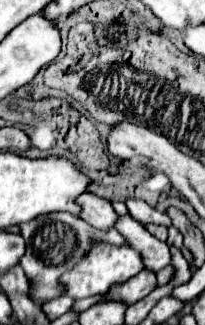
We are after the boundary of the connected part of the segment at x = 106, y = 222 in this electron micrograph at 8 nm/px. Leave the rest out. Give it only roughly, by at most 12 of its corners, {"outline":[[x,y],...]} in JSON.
{"outline":[[88,192],[78,198],[82,220],[114,228],[118,214],[108,200]]}

